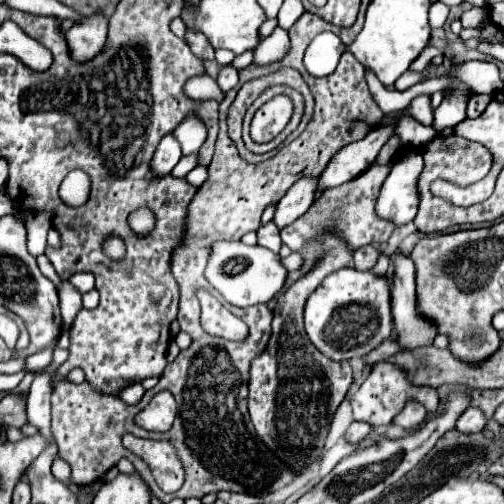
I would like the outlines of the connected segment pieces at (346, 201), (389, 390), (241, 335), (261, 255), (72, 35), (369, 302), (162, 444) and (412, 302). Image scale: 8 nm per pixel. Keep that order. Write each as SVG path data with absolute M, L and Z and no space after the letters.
M372 164L366 172L362 172L358 178L340 184L338 188L326 188L320 192L320 196L316 198L316 202L310 206L310 210L300 216L294 224L288 224L286 228L280 230L282 234L282 242L292 250L292 252L300 252L310 240L318 240L324 234L332 234L344 240L348 252L356 252L358 248L366 246L366 244L382 244L388 240L388 236L392 234L392 230L396 228L394 224L374 216L374 204L376 204L376 196L380 192L382 182L386 180L390 172L390 166L380 166L380 164Z
M378 362L372 366L368 378L362 382L362 386L356 390L356 394L352 394L348 398L352 410L354 410L354 420L366 420L372 426L380 426L380 424L390 424L394 420L394 416L406 406L406 402L416 400L420 404L424 404L428 408L428 412L438 412L440 408L440 398L436 394L434 388L430 386L414 386L410 384L406 372L402 372L402 368L398 368L396 364L390 362Z
M198 288L198 300L203 307L203 329L210 335L224 340L246 340L248 328L246 324L226 310L210 292Z
M216 242L206 266L208 282L234 306L254 306L266 304L282 290L288 270L284 268L278 254L262 246L246 246L244 242Z
M94 12L88 18L74 22L72 28L66 32L66 40L74 60L84 62L100 54L102 44L106 42L106 28L108 18L102 12Z
M340 268L308 296L304 306L304 328L310 342L332 360L350 360L374 350L390 338L390 284L386 278L376 278L372 272Z
M124 434L122 442L128 450L132 450L134 454L138 454L142 460L148 462L158 486L164 492L178 492L178 488L182 488L182 484L186 480L184 468L182 468L182 462L178 460L176 448L170 440L154 441L134 438L132 434Z
M396 252L394 276L392 276L392 314L398 328L398 344L402 350L414 350L430 346L436 328L430 320L418 316L416 310L416 286L414 286L414 262L408 254Z

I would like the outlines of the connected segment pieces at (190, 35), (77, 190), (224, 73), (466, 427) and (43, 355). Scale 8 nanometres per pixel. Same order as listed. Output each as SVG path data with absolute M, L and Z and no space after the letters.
M186 28L186 36L184 36L186 44L190 46L190 50L202 58L202 60L214 60L214 48L212 44L202 36L202 32L194 32L190 28Z
M74 168L60 186L60 196L64 196L62 200L68 202L72 208L84 204L88 192L90 192L90 178L86 178L86 172L82 172L80 168Z
M226 66L220 70L217 79L218 84L222 86L222 88L223 86L224 88L226 87L226 91L228 91L238 84L239 74L235 68Z
M470 406L470 408L458 418L456 428L458 428L460 432L464 432L464 434L472 434L472 432L480 432L480 430L484 430L486 422L488 422L488 418L484 416L484 412L482 412L480 408Z
M57 345L50 347L50 350L42 350L40 354L34 354L34 356L30 356L28 360L26 360L26 364L24 364L24 370L26 372L34 372L34 370L42 370L42 368L46 368L48 364L50 364L50 360L52 360L53 351Z

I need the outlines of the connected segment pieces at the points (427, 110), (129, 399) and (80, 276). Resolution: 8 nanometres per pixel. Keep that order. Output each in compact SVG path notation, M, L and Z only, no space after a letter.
M420 94L412 100L410 104L410 114L416 118L418 122L430 126L432 124L432 104L430 104L430 94Z
M130 384L128 388L124 388L124 390L120 392L118 398L122 398L126 404L138 404L138 402L142 400L144 392L146 392L146 390L144 390L142 384Z
M78 272L78 274L70 276L70 282L72 282L82 294L86 294L86 292L90 292L90 290L94 288L94 274L90 274L90 272Z

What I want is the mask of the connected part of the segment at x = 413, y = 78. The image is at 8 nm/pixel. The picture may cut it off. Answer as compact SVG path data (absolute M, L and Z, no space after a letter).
M406 70L398 80L396 80L396 90L408 90L410 86L414 86L414 84L418 84L420 80L422 80L422 76L426 76L428 74L428 70L422 70L422 72L410 72L410 70Z

